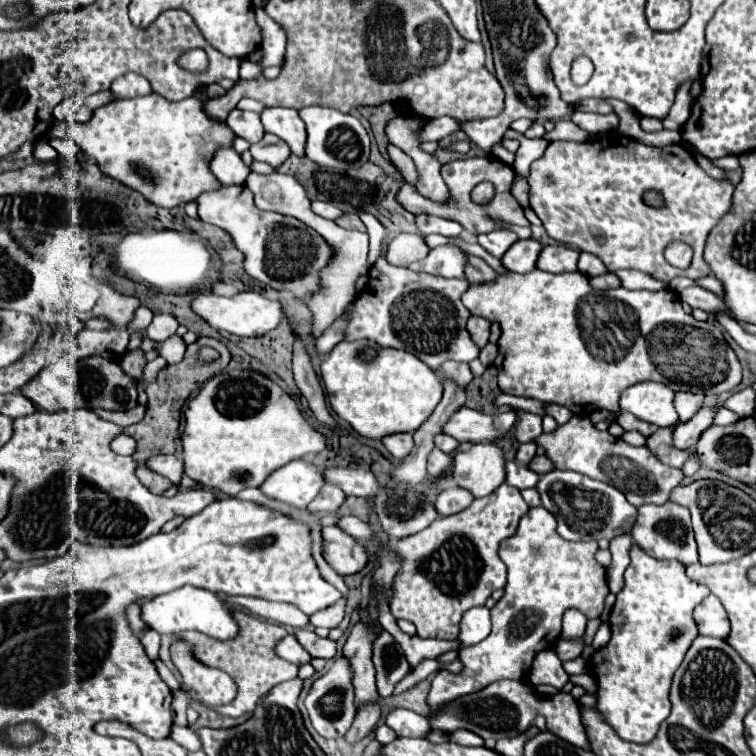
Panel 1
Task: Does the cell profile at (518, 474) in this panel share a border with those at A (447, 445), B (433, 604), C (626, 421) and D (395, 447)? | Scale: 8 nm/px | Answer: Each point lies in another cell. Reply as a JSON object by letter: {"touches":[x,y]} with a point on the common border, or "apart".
{"A":"apart","B":{"touches":[512,485]},"C":"apart","D":"apart"}

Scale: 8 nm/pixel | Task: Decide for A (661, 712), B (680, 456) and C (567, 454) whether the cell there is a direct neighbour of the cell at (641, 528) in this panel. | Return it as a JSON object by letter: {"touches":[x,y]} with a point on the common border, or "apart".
{"A":{"touches":[657,558]},"B":"apart","C":{"touches":[654,503]}}

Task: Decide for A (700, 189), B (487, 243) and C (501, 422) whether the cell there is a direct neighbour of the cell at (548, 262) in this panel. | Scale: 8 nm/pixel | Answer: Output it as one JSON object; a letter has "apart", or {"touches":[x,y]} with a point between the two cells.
{"A":{"touches":[571,246]},"B":"apart","C":"apart"}

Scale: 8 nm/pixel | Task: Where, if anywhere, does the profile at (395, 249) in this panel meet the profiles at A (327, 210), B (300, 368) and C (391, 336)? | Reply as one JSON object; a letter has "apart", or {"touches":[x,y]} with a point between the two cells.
{"A":"apart","B":"apart","C":{"touches":[391,262]}}

